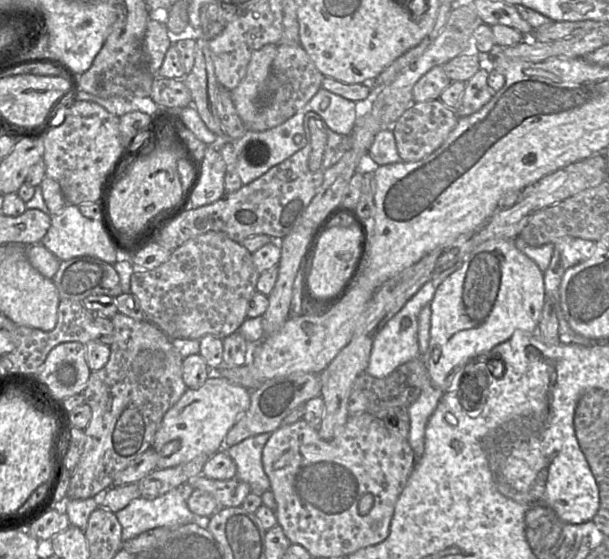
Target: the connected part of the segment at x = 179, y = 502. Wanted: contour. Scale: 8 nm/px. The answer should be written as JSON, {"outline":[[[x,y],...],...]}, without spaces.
{"outline":[[[185,483],[154,499],[138,497],[132,500],[125,508],[115,513],[122,527],[122,540],[127,541],[145,531],[158,527],[174,528],[180,525],[196,523],[207,529],[209,518],[193,514],[188,508],[187,499],[192,491],[193,488],[190,483]]]}

